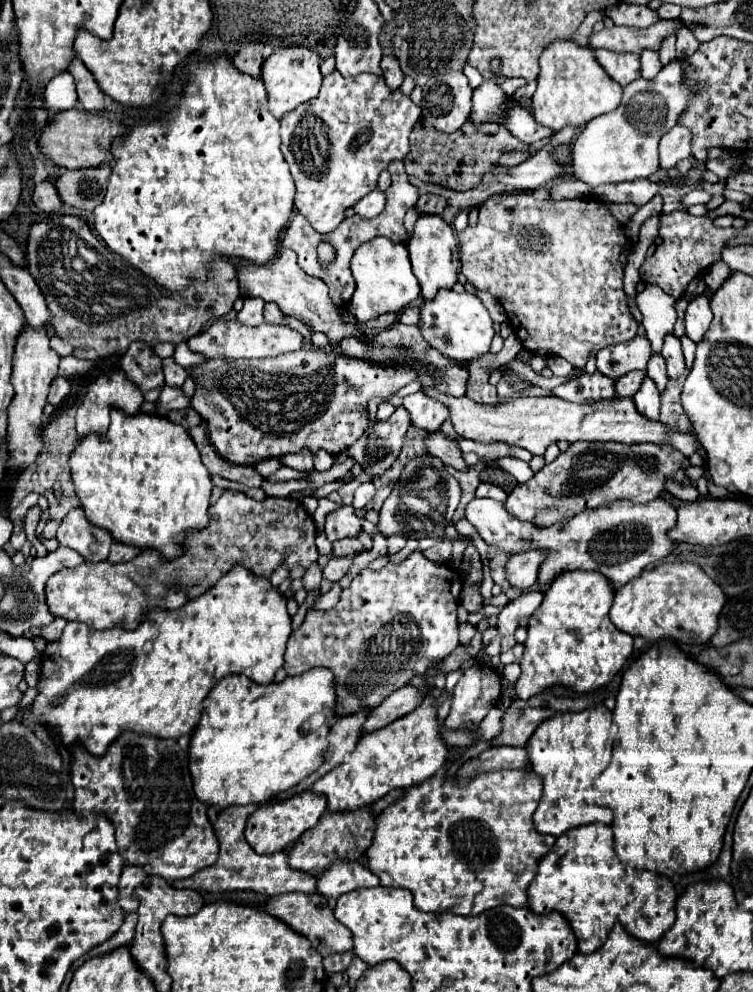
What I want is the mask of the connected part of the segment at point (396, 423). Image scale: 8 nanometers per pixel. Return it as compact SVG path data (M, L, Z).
M401 405L387 421L377 421L371 435L361 435L361 439L349 447L349 457L361 463L371 477L381 475L397 459L409 425L409 411Z

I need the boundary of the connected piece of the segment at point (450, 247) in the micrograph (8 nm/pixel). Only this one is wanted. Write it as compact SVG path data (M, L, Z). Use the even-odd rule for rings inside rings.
M419 215L413 227L413 237L407 243L413 273L419 279L421 293L425 299L433 299L439 289L451 289L457 281L457 269L459 269L459 247L457 237L453 235L453 229L441 215Z

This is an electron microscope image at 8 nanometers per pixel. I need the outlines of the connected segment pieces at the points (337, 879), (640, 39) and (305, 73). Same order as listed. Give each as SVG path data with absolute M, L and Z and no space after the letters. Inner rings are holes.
M337 859L317 879L317 891L333 899L359 887L377 887L377 885L379 885L377 875L373 875L359 861L349 859Z
M659 21L649 29L633 29L633 27L621 27L621 25L603 27L601 31L591 33L589 45L593 49L605 47L611 51L633 51L633 53L639 53L643 49L657 51L663 37L675 31L677 27L681 27L681 23L677 21Z
M281 45L269 55L269 59L261 67L261 77L267 87L269 109L275 117L281 117L287 111L293 111L299 103L317 97L317 91L321 89L321 81L323 81L323 75L319 71L321 61L323 59L319 57L319 53L303 45Z

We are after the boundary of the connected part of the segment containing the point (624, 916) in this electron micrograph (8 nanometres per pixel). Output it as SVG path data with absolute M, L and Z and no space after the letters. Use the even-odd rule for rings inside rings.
M589 823L585 827L573 827L573 831L565 831L565 835L557 837L553 849L541 859L537 877L529 885L529 907L543 915L549 911L559 911L571 923L581 953L593 953L607 939L607 931L619 921L625 931L643 943L657 943L661 935L675 923L675 901L677 893L673 887L671 875L661 875L655 871L637 871L631 867L623 867L613 851L613 831L611 825L605 823Z

